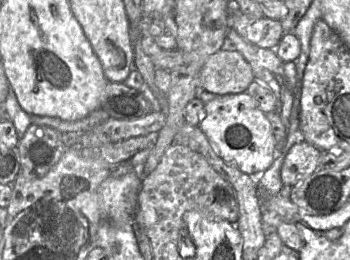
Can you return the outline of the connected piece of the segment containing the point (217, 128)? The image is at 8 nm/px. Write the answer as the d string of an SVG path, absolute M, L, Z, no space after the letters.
M246 92L217 95L213 100L205 103L204 115L199 127L208 138L214 152L226 163L236 166L246 174L265 172L275 159L276 141L271 125L266 114L258 107L257 101Z

